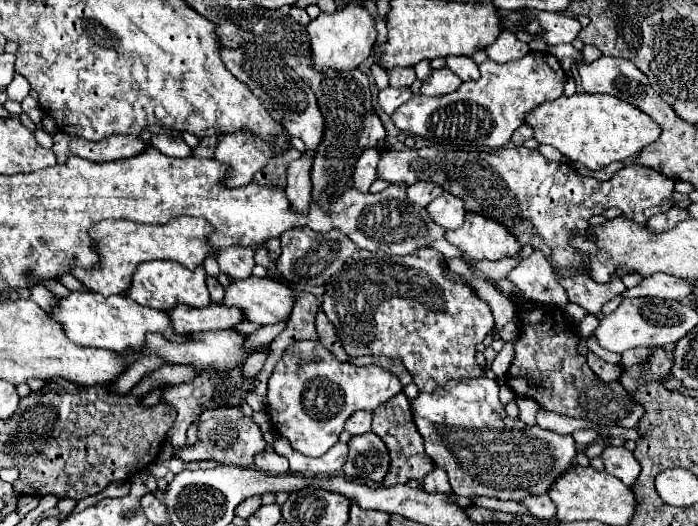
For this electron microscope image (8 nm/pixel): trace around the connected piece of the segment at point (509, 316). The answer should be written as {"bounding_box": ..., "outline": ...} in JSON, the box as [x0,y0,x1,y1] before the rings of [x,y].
{"bounding_box":[472,277,516,329],"outline":[[[478,277],[478,283],[472,285],[472,287],[476,289],[478,297],[482,297],[492,307],[494,319],[496,319],[496,329],[502,329],[508,321],[514,319],[514,315],[516,315],[514,301],[506,299],[494,285],[490,285],[488,281],[484,281],[484,279]]]}

